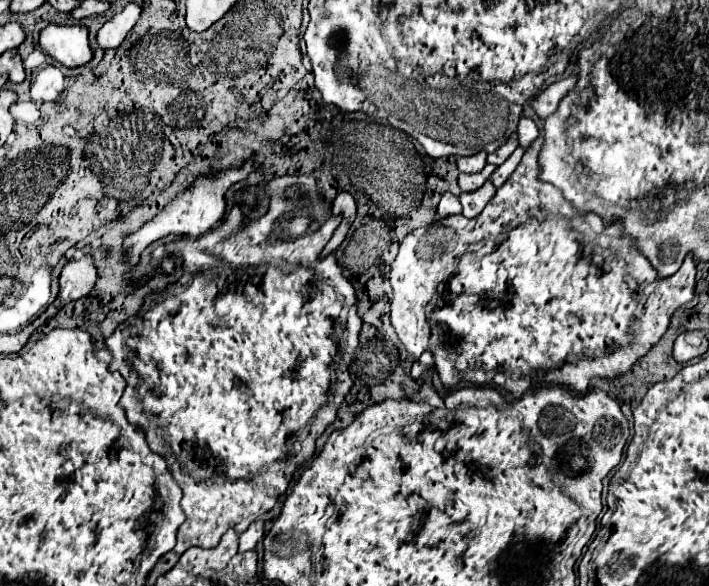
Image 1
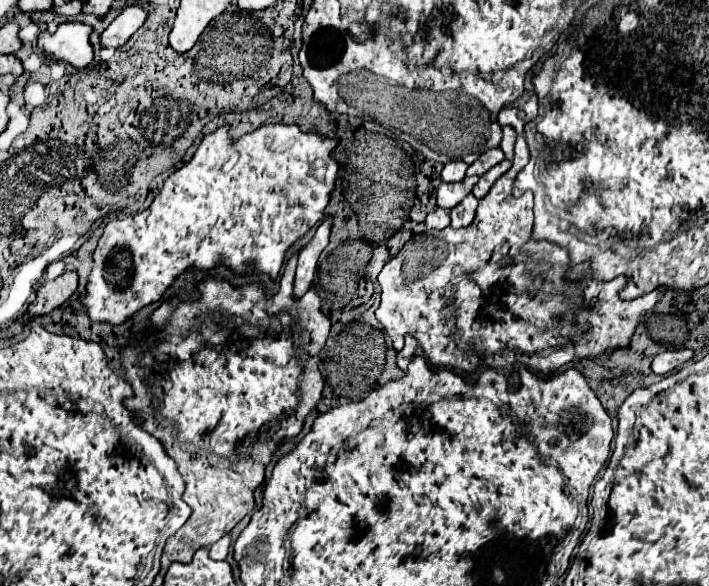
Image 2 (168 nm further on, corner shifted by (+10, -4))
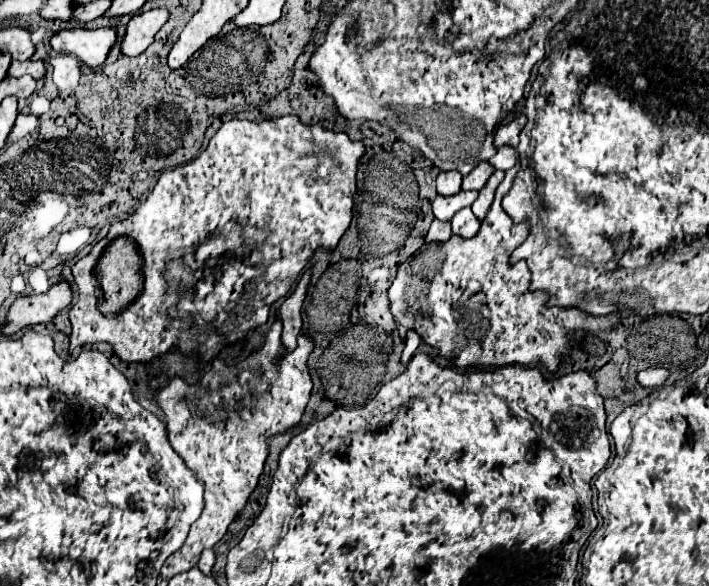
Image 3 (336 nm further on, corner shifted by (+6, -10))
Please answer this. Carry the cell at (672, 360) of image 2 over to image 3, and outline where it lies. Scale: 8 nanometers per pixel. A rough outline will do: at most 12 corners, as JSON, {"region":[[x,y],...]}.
{"region":[[664,368],[638,372],[636,382],[642,388],[662,386],[668,378]]}

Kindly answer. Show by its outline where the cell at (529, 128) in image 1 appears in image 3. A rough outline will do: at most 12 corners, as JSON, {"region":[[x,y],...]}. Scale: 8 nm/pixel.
{"region":[[498,148],[488,162],[496,170],[510,170],[516,164],[514,148]]}

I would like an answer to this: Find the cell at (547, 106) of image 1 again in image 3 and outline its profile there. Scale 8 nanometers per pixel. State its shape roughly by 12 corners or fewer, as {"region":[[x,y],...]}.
{"region":[[526,116],[514,118],[494,134],[494,146],[518,146]]}

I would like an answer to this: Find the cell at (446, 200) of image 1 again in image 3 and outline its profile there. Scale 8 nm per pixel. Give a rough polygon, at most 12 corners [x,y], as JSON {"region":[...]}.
{"region":[[434,220],[426,242],[446,242],[452,236],[450,222]]}

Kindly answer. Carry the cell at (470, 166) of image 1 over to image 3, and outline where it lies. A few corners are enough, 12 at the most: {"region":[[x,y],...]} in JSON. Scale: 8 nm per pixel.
{"region":[[440,172],[436,192],[452,196],[460,190],[462,176],[458,172]]}

